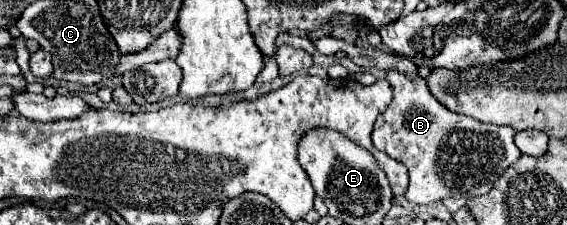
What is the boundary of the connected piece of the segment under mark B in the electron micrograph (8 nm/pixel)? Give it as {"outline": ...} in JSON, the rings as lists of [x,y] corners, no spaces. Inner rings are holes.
{"outline":[[[389,71],[387,81],[393,87],[393,101],[377,117],[373,129],[373,145],[389,157],[401,161],[409,169],[409,187],[405,199],[415,205],[427,205],[447,197],[479,197],[491,191],[501,173],[521,157],[521,151],[513,143],[515,131],[511,127],[499,127],[491,123],[475,121],[467,115],[457,115],[445,109],[427,89],[425,77],[411,77],[399,71]]]}

